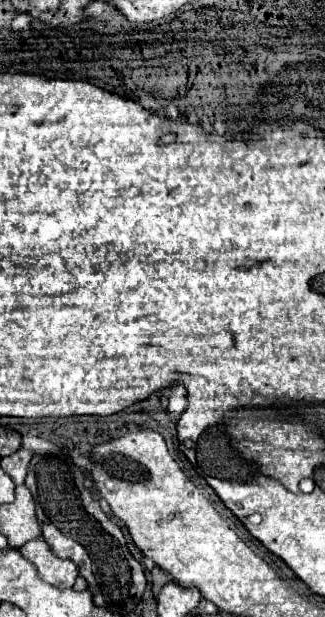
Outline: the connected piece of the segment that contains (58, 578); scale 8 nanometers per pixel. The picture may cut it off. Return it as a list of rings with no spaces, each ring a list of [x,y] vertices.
[[[43,538],[27,542],[25,546],[19,548],[19,552],[37,566],[39,576],[45,578],[49,584],[53,584],[57,588],[73,588],[73,584],[79,576],[77,566],[71,560],[63,560],[63,558],[55,556],[51,546]]]

